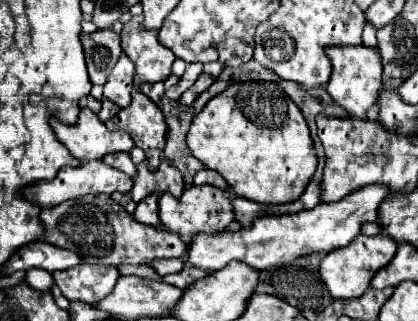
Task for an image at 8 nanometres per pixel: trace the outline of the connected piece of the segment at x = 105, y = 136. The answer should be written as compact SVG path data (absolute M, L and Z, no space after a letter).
M87 107L81 109L77 125L67 127L57 119L51 119L51 127L57 139L81 163L101 159L103 155L115 151L131 151L131 147L135 145L131 135L127 135L125 131L109 131L105 123L101 123L99 117Z

